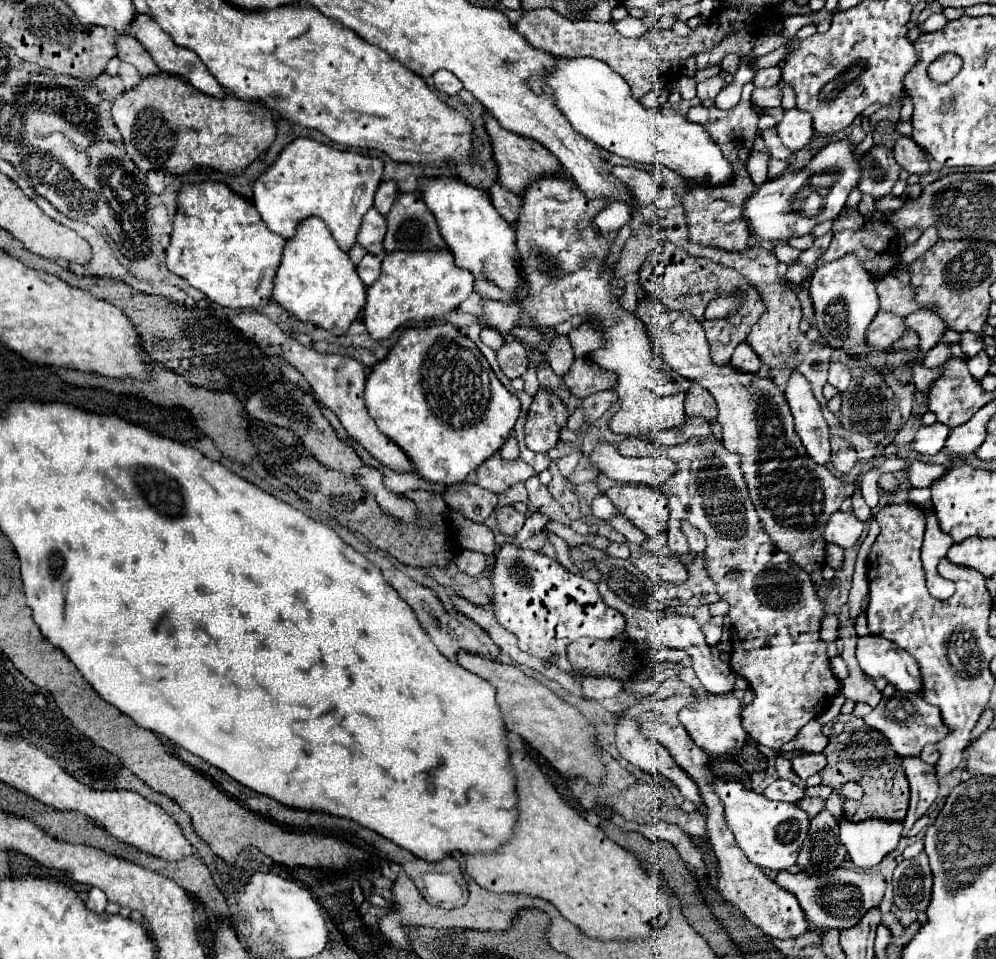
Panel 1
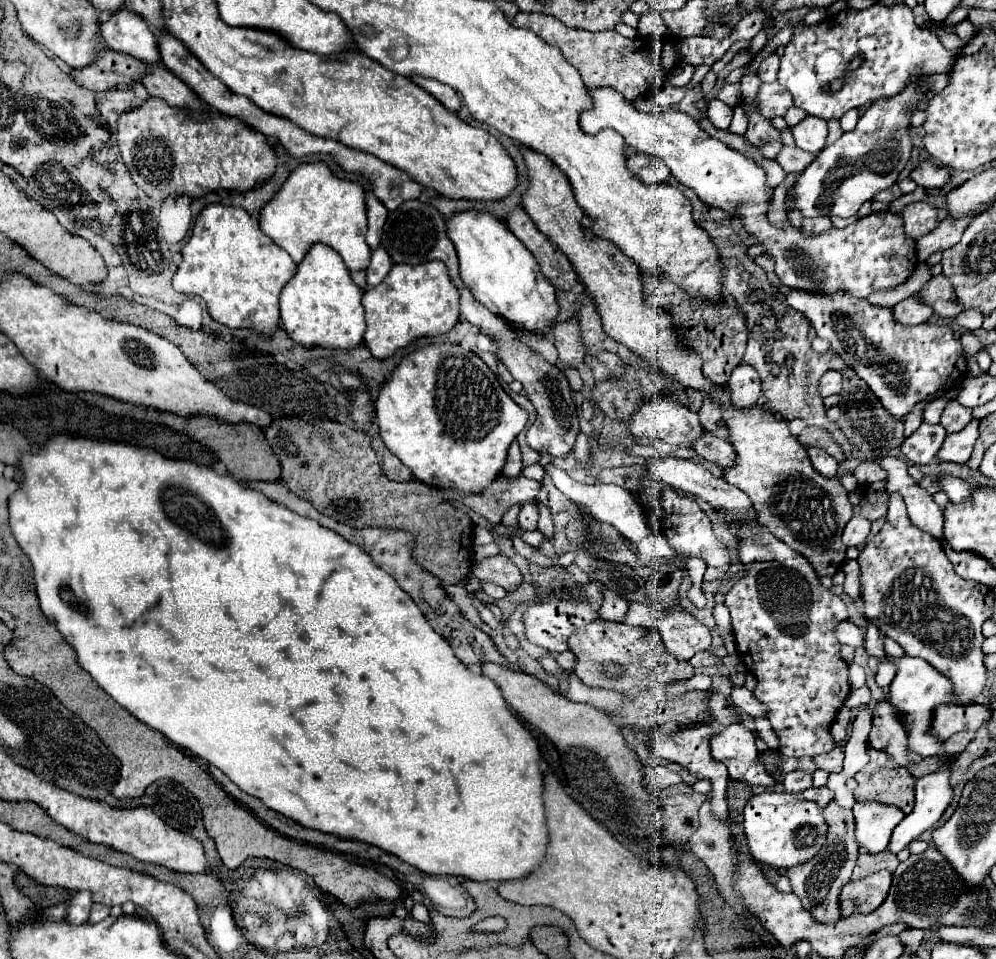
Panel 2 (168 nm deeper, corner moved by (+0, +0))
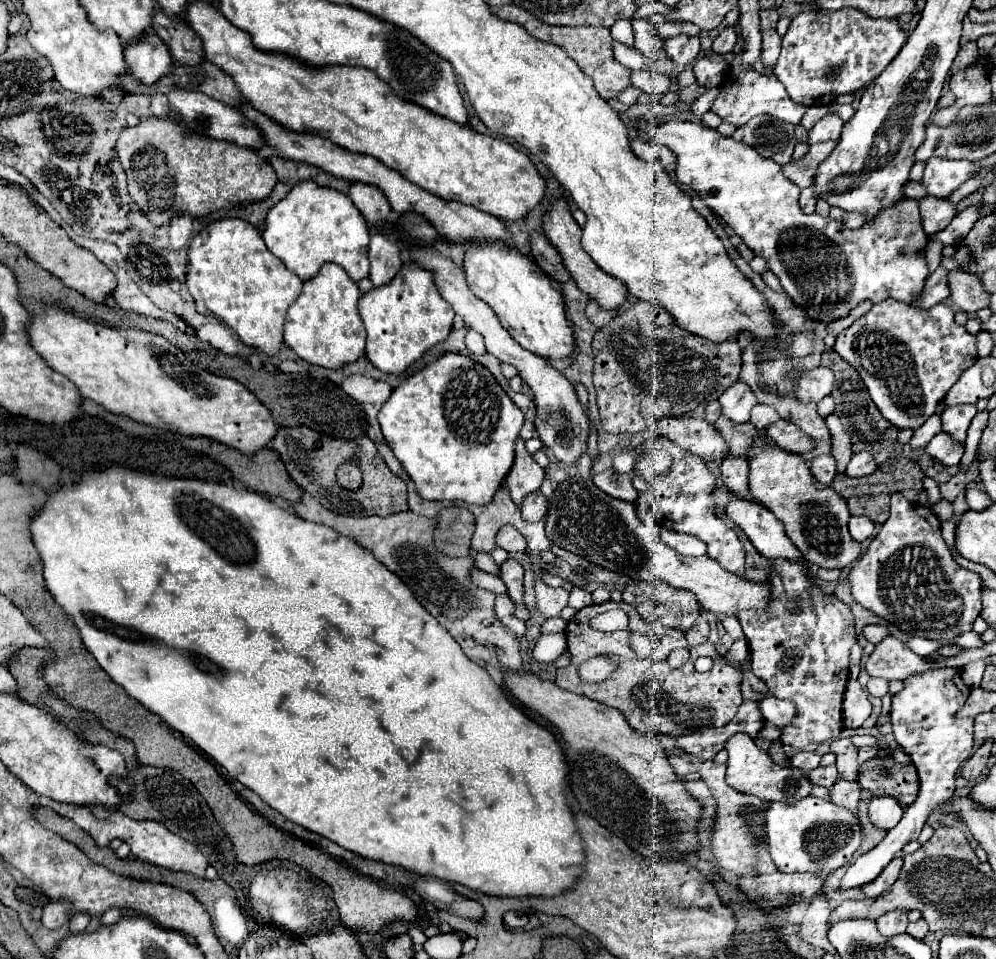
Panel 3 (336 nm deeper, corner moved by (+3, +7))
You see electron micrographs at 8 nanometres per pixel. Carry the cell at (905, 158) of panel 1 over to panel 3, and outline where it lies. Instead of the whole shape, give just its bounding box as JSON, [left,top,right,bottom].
[922,158,980,198]

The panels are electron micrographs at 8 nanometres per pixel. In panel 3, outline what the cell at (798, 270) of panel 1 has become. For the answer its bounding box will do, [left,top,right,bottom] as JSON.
[636,118,928,322]

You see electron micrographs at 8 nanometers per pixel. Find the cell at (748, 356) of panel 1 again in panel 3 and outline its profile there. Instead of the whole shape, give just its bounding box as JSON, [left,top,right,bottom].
[718,382,758,422]

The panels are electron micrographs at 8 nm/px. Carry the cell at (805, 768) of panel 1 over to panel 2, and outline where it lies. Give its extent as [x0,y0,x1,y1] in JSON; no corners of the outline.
[815,747,845,773]

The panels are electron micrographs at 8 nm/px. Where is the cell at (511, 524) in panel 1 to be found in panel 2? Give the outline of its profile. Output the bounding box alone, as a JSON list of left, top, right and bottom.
[519,503,539,531]

